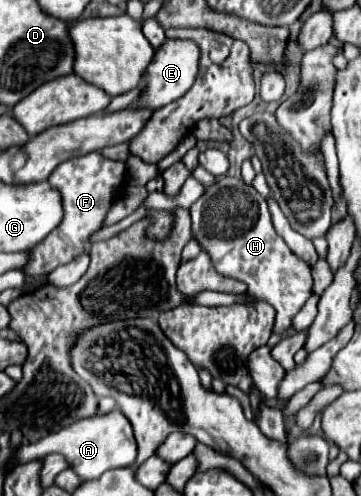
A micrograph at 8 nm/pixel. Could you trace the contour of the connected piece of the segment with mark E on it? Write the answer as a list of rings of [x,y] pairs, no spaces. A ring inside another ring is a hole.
[[[168,40],[162,48],[156,50],[154,54],[154,60],[150,62],[144,78],[148,80],[146,82],[146,88],[138,100],[138,108],[162,108],[178,98],[182,98],[190,86],[194,84],[194,78],[198,74],[198,56],[200,56],[200,48],[196,42],[190,42],[190,40]]]

